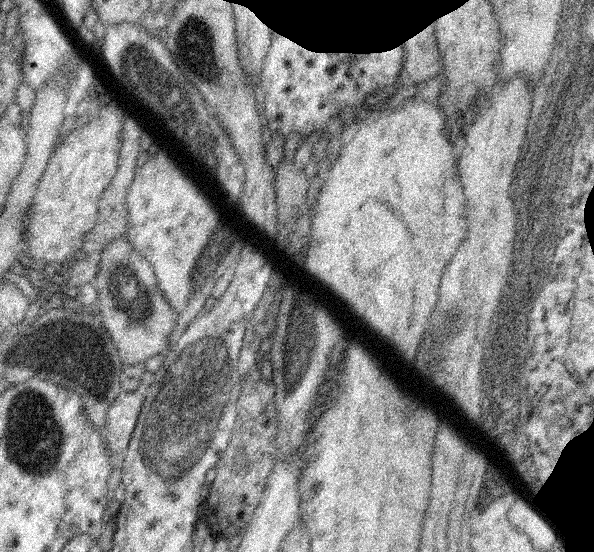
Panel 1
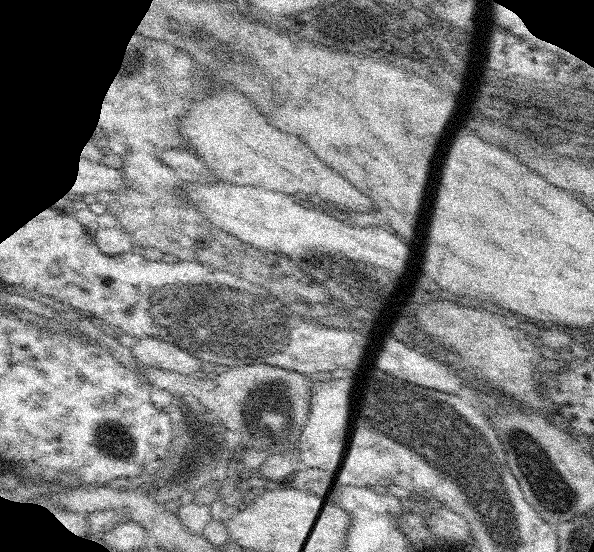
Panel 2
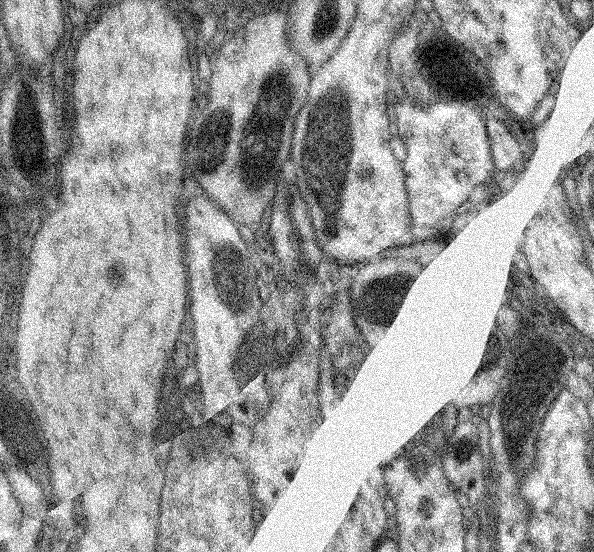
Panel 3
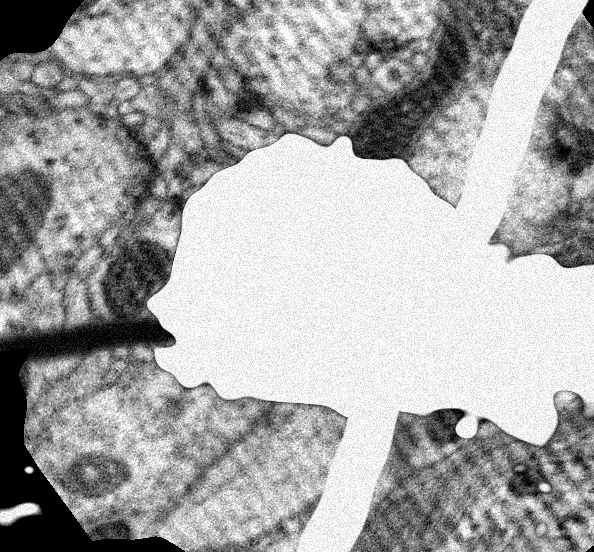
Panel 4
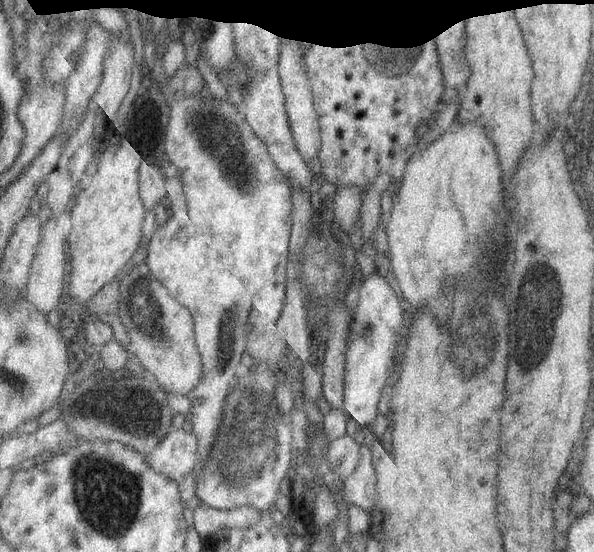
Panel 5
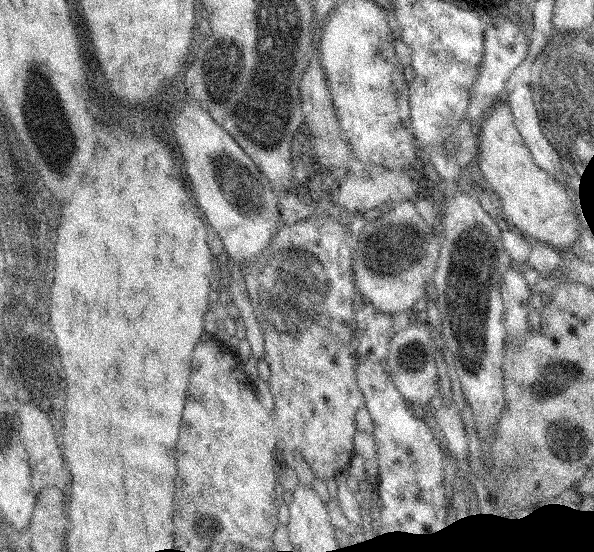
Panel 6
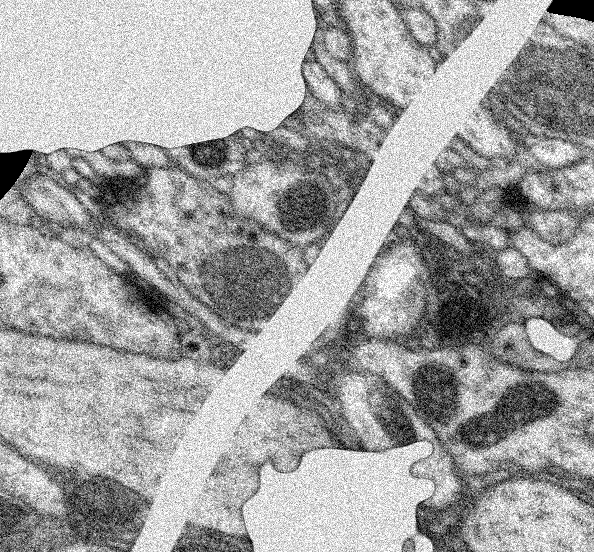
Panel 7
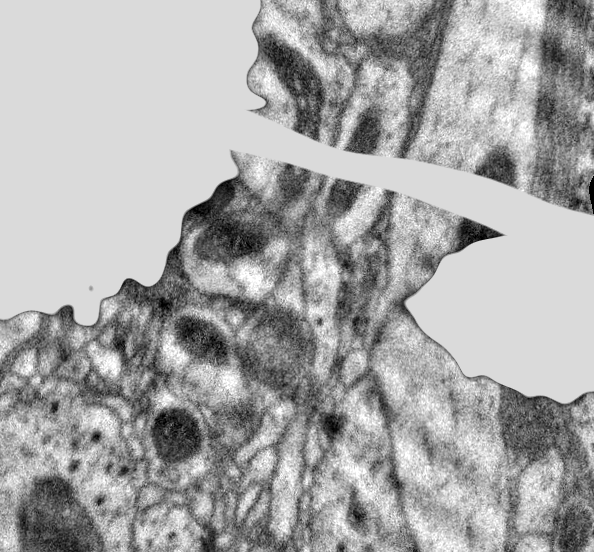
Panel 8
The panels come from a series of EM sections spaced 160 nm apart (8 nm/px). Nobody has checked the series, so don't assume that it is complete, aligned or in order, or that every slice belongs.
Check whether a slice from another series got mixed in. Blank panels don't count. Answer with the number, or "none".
none

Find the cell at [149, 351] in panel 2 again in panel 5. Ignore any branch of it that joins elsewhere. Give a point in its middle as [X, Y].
[177, 456]

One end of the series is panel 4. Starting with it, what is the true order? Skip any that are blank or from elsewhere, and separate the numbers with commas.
4, 8, 7, 6, 3, 2, 1, 5

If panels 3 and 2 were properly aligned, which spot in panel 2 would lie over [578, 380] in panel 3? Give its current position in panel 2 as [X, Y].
[186, 480]

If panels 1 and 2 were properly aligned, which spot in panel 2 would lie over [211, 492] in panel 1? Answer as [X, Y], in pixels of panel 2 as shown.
[167, 247]

